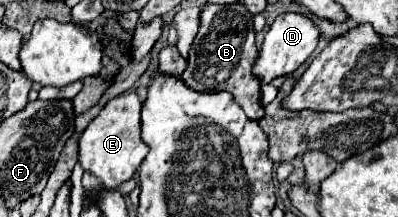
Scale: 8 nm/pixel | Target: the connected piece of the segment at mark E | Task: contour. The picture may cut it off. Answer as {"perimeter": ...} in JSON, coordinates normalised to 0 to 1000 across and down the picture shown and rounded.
{"perimeter":[[[324,419],[289,456],[274,456],[249,530],[219,576],[198,641],[198,742],[214,788],[234,797],[269,871],[289,871],[339,806],[354,742],[364,733],[369,668],[354,650],[354,558],[349,558],[354,465],[344,429]]]}

